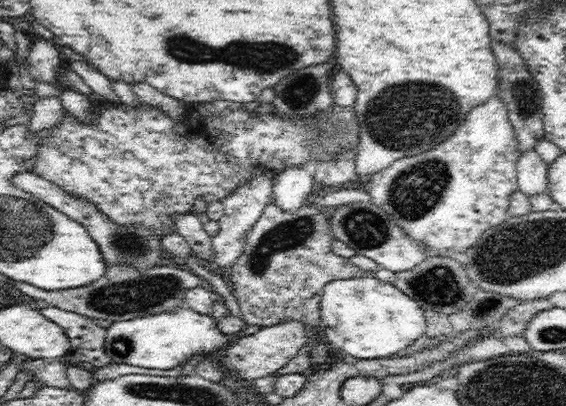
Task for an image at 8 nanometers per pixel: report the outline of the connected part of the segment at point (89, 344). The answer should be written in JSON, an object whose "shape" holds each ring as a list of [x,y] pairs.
{"shape":[[[48,306],[38,311],[61,327],[68,336],[69,360],[91,368],[104,367],[112,363],[103,346],[107,329],[98,326],[93,318],[57,306]]]}

